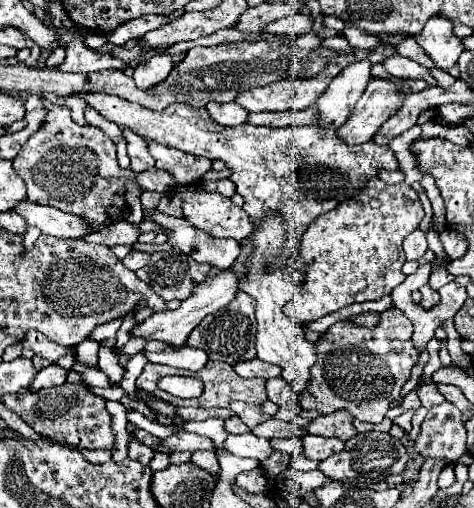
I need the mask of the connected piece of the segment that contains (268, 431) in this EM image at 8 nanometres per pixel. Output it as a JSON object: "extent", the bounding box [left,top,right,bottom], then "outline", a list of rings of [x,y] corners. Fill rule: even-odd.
{"extent":[251,418,291,440],"outline":[[[269,418],[269,420],[261,422],[261,424],[255,426],[251,432],[257,434],[257,436],[263,436],[263,438],[267,438],[267,440],[271,440],[271,438],[291,436],[289,424],[287,424],[287,422],[281,422],[281,420],[275,420],[275,418]]]}

